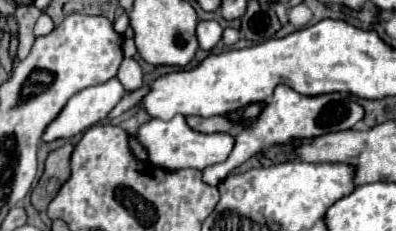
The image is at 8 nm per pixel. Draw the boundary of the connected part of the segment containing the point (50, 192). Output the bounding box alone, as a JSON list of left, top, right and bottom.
[32,143,74,211]

